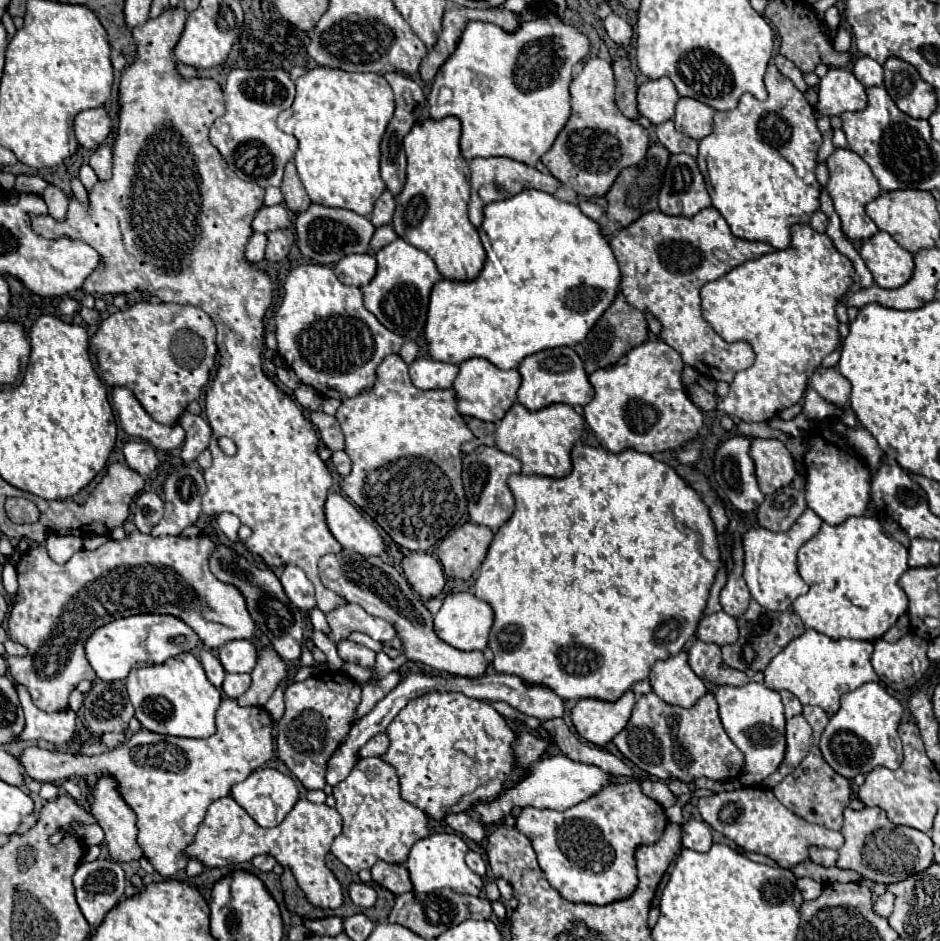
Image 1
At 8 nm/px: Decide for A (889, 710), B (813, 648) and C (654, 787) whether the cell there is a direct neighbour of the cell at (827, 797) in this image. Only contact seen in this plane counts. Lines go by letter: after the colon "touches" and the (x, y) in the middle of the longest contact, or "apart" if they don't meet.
A: touches (824, 758)
B: touches (818, 707)
C: apart

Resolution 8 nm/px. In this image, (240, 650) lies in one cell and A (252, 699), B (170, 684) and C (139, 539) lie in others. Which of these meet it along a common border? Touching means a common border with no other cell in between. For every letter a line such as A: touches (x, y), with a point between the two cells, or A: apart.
A: touches (256, 661)
B: apart
C: touches (234, 639)

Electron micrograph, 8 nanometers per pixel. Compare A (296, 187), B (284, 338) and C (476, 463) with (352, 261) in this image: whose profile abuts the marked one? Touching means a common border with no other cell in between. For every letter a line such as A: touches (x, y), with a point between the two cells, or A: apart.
A: apart
B: touches (341, 281)
C: apart

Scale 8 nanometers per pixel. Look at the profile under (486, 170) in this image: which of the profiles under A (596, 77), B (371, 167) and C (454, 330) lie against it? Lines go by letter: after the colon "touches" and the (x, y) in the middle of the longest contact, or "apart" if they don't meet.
A: touches (555, 177)
B: apart
C: touches (511, 197)

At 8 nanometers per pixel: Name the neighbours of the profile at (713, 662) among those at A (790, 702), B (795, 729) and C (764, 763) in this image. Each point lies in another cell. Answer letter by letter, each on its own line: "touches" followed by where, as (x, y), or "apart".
A: apart
B: apart
C: touches (739, 685)

